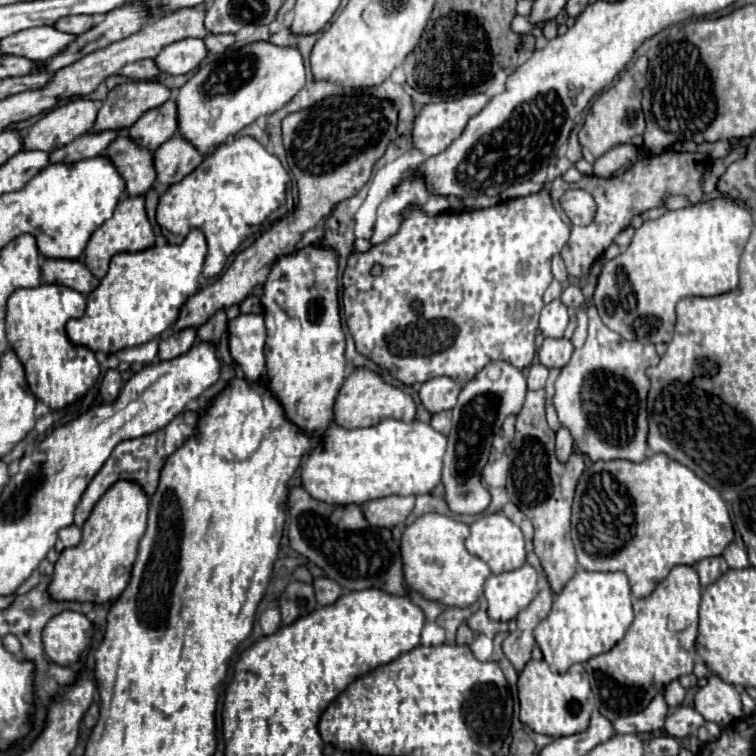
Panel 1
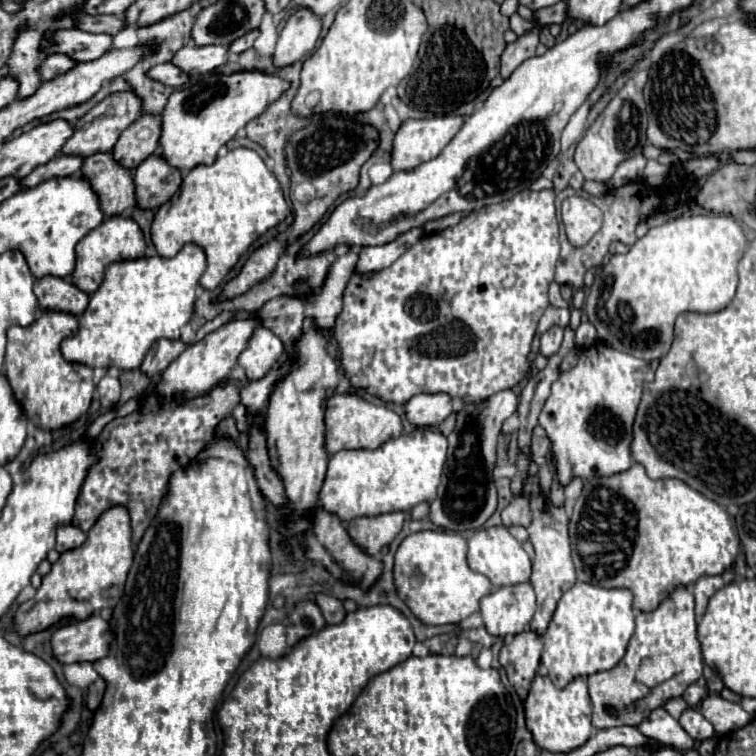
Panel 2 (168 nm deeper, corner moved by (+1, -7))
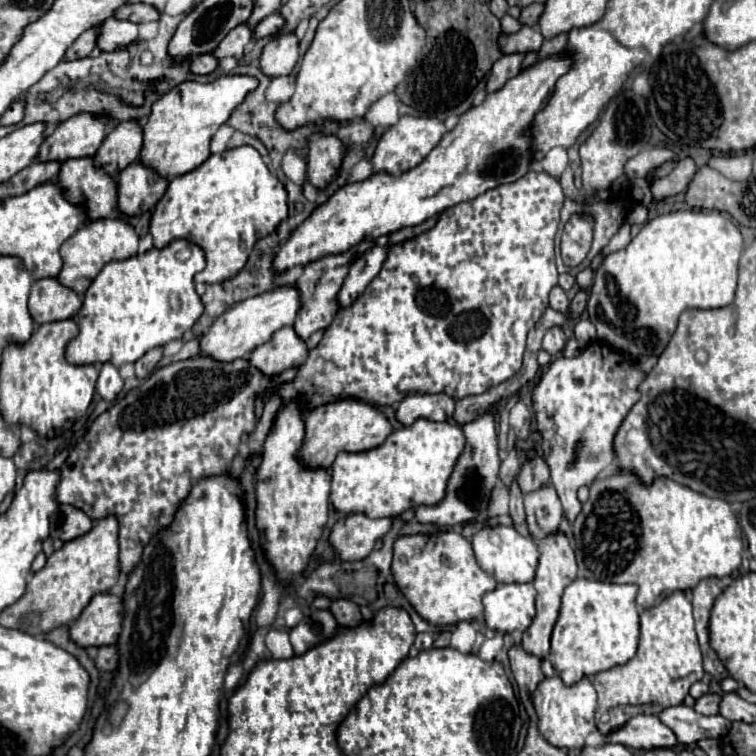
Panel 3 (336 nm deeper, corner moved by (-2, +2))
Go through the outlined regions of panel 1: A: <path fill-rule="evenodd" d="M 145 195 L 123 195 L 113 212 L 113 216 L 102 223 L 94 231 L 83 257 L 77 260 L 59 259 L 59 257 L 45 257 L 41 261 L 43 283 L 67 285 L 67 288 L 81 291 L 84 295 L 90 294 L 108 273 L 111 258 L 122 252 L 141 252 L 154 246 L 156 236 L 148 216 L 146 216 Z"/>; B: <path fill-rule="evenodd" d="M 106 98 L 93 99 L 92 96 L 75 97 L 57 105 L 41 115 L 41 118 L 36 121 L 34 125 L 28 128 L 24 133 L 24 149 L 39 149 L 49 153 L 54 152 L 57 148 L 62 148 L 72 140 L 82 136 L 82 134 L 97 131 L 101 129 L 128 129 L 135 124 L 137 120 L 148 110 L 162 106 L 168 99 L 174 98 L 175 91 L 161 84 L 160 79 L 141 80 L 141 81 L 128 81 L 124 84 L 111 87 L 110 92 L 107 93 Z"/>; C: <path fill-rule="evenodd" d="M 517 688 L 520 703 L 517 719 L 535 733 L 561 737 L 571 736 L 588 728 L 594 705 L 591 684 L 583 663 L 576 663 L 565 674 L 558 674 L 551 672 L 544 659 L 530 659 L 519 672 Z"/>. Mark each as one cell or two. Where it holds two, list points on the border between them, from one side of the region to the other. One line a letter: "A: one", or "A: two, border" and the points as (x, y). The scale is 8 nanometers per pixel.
A: two, border (82, 258), (86, 266), (101, 280)
B: two, border (102, 99), (98, 114), (95, 117), (93, 130)
C: one

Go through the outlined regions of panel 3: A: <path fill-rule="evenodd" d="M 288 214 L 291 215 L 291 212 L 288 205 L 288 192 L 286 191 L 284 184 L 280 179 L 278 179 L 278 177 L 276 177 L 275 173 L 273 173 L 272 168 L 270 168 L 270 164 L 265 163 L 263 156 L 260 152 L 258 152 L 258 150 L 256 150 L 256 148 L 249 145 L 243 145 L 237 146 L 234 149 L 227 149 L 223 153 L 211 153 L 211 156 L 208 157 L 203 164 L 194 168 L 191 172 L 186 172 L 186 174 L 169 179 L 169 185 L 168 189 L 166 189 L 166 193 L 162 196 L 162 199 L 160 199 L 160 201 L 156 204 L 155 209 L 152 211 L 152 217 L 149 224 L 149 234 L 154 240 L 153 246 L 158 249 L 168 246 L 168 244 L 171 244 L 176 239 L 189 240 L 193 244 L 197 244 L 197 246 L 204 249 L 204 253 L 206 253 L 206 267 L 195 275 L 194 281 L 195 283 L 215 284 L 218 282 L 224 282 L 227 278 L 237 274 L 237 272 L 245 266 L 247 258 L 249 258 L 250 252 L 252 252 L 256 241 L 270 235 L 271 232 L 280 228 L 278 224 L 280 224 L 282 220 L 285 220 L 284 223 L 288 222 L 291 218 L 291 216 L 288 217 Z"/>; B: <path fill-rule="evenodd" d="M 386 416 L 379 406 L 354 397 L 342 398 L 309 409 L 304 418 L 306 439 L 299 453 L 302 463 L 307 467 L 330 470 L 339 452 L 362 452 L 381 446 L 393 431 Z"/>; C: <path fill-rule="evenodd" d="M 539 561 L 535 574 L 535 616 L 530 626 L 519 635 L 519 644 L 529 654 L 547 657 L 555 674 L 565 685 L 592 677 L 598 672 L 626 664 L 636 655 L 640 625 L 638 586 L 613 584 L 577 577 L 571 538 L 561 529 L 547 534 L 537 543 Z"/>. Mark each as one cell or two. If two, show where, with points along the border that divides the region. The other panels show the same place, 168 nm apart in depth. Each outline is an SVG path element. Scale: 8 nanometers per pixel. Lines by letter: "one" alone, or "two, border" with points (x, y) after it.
A: one
B: one
C: two, border (577, 578), (563, 590), (561, 595), (558, 614), (550, 635), (548, 656)

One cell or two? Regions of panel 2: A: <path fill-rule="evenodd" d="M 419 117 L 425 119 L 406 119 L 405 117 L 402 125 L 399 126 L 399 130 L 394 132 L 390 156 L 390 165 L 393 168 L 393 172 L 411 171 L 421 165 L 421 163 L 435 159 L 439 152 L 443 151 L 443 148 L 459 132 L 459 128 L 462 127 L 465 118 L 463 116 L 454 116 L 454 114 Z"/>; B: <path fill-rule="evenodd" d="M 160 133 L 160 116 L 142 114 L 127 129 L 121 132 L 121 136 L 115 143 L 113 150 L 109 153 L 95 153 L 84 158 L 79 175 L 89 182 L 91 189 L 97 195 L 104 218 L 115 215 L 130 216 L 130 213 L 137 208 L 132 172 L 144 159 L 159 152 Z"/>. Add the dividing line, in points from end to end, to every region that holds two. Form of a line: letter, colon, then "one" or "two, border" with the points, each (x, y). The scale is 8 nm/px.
A: one
B: two, border (110, 152), (121, 165), (131, 172)

